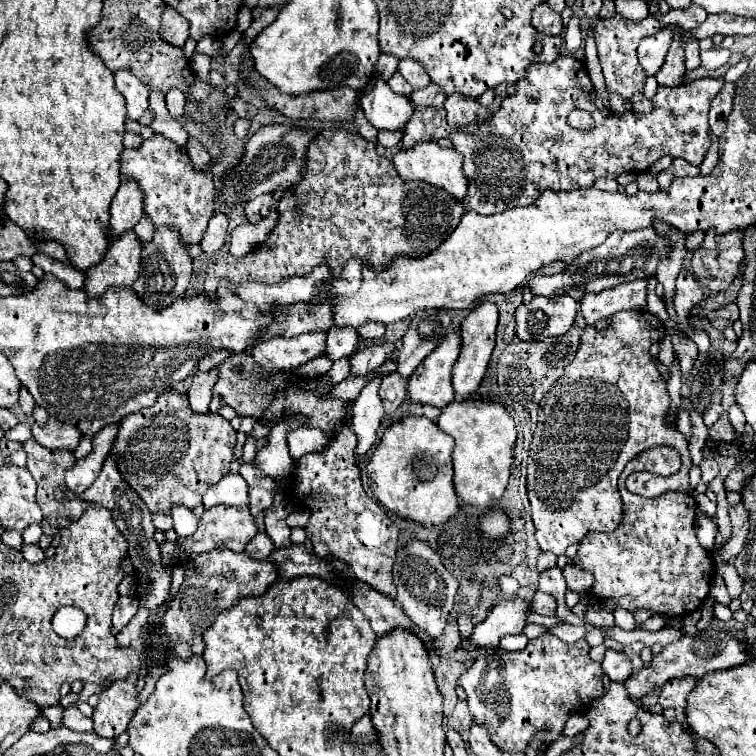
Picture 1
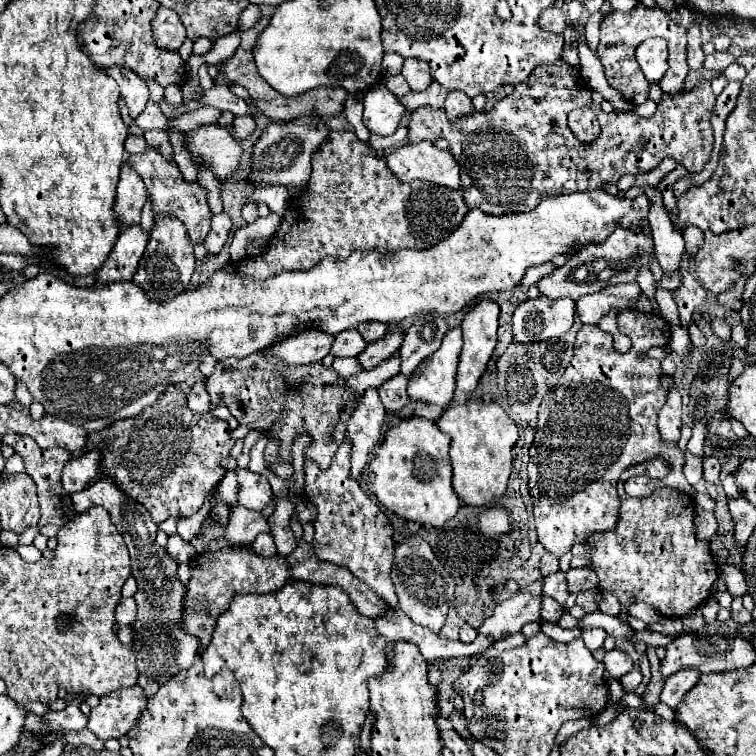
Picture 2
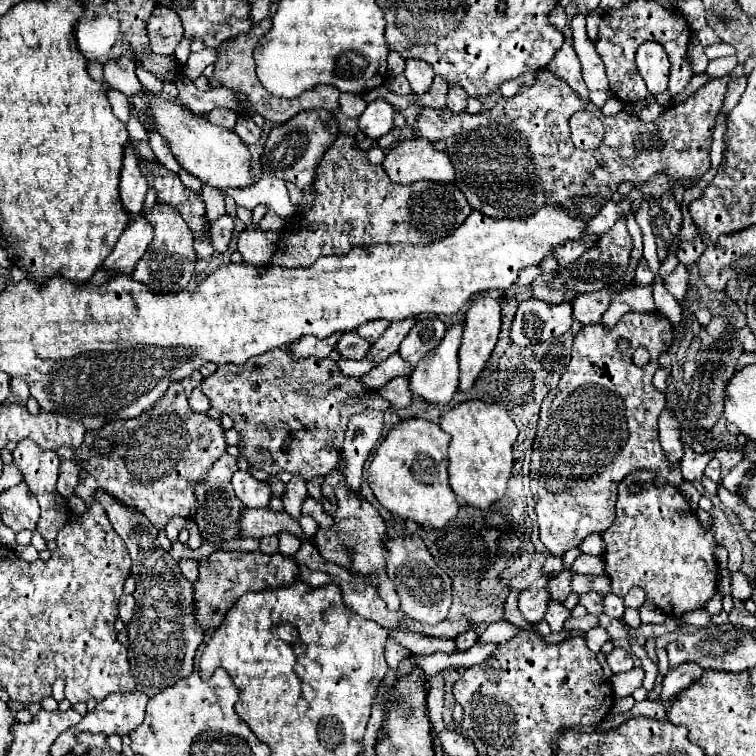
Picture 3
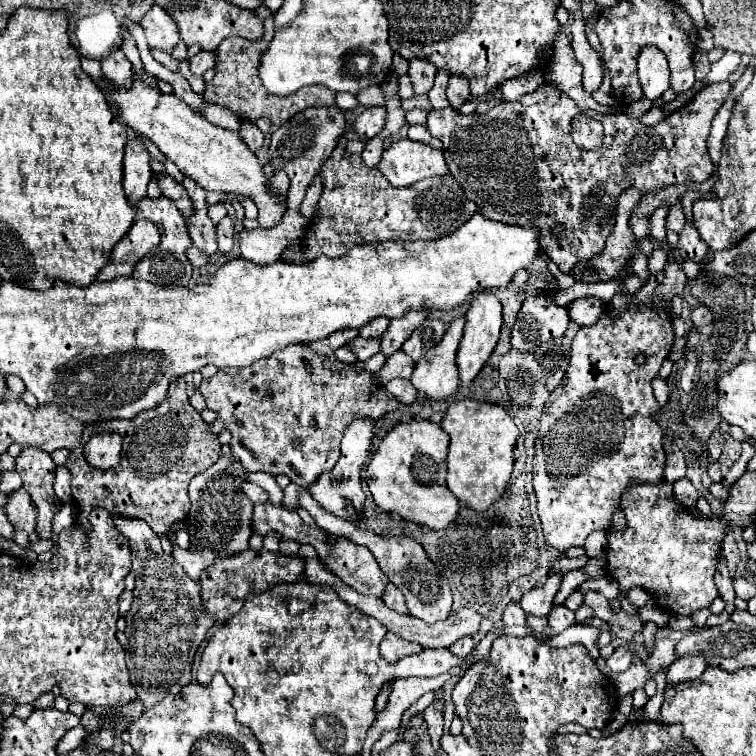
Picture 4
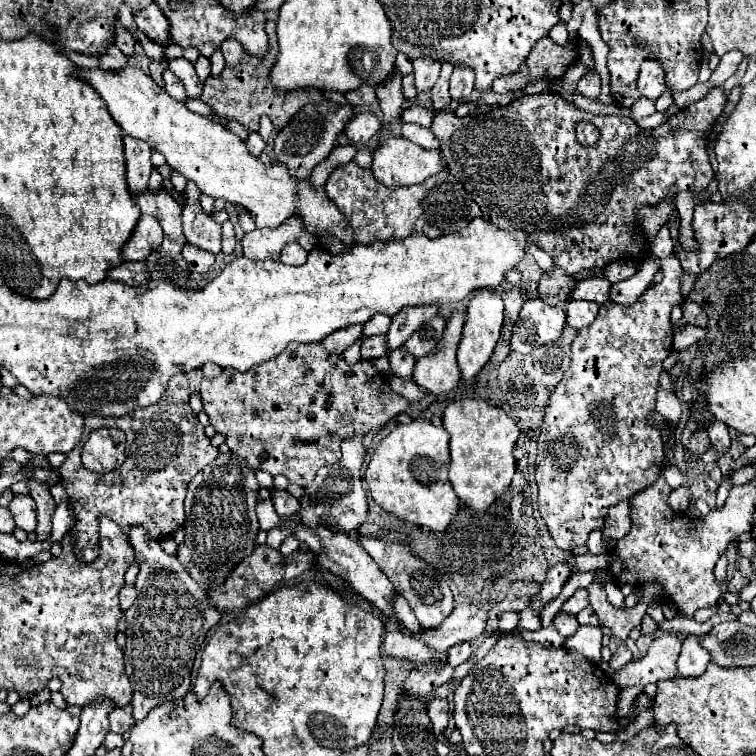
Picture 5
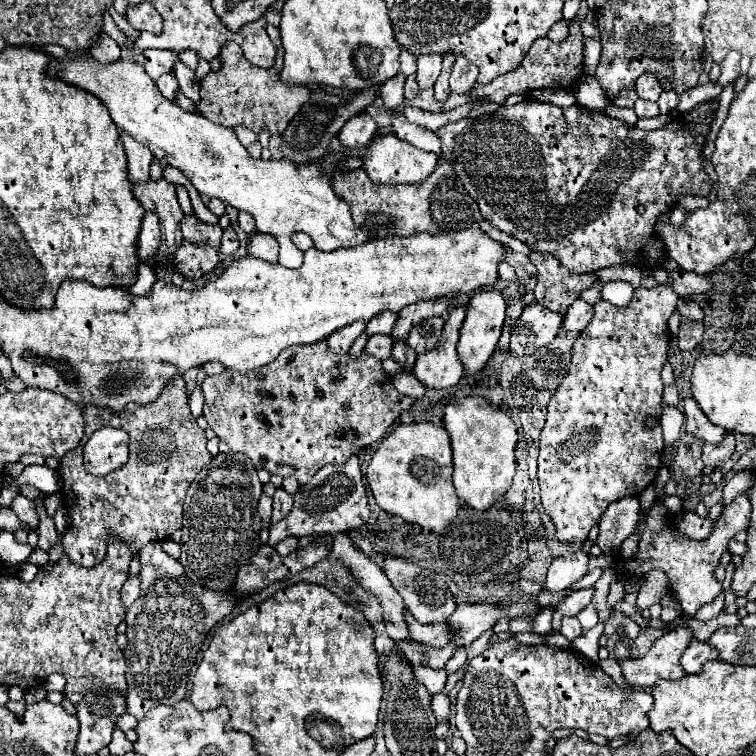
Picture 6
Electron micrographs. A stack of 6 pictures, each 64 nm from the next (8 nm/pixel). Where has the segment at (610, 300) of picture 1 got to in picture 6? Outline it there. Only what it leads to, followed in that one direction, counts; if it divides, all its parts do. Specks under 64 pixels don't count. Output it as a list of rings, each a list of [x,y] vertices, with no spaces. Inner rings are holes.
[[[578,298],[578,300],[568,308],[568,312],[566,312],[566,316],[564,316],[562,328],[564,328],[564,330],[572,330],[572,332],[582,332],[582,328],[592,320],[592,316],[594,316],[594,308],[592,308],[588,302],[584,302],[584,300]]]

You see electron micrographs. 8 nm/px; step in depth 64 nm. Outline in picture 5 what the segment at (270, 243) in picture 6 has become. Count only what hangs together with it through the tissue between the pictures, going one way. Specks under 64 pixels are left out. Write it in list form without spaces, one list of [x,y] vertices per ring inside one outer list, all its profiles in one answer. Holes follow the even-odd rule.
[[[297,216],[288,218],[278,228],[256,228],[244,235],[244,240],[242,240],[244,256],[252,260],[278,260],[284,244],[294,242],[304,232],[306,228],[302,226],[302,220]]]

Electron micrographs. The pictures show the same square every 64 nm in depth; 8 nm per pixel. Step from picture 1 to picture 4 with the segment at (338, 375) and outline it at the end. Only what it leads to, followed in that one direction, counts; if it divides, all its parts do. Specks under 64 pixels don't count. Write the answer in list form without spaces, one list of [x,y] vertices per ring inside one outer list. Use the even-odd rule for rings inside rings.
[[[376,354],[368,362],[356,362],[352,368],[356,368],[356,370],[368,370],[368,372],[378,372],[384,366],[384,360],[386,360],[386,356]]]

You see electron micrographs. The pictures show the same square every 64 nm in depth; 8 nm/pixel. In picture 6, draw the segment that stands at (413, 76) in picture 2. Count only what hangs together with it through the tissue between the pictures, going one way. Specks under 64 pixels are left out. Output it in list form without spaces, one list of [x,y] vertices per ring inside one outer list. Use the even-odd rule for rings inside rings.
[[[418,56],[418,84],[420,88],[430,88],[434,86],[436,78],[440,76],[442,70],[442,56]]]

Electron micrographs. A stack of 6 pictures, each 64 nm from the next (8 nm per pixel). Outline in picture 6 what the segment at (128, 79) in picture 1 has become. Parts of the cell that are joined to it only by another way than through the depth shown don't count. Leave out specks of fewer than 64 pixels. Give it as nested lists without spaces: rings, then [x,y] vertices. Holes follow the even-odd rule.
[[[100,32],[96,44],[92,44],[92,48],[90,48],[90,54],[92,54],[96,60],[100,60],[100,62],[106,64],[106,62],[116,62],[116,60],[122,56],[122,50],[120,50],[120,46],[116,44],[116,40],[112,40],[108,34]]]

